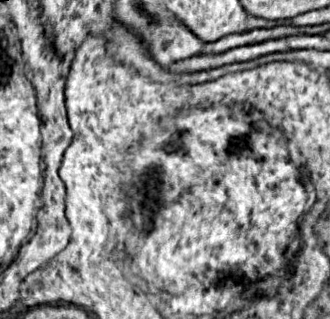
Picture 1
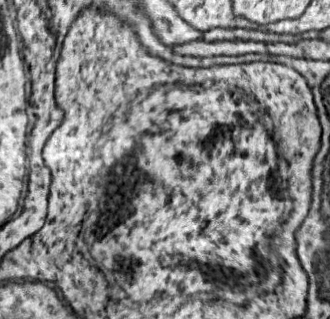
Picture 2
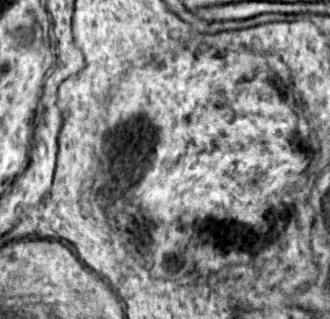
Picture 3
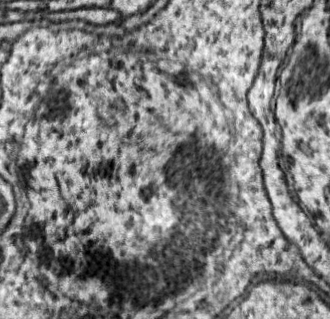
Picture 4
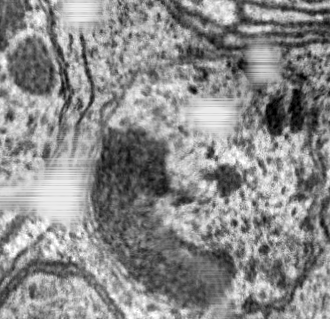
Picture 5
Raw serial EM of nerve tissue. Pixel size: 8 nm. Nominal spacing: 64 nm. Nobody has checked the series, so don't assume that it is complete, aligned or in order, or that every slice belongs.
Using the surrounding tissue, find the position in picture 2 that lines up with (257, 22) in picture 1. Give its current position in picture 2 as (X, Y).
(241, 21)

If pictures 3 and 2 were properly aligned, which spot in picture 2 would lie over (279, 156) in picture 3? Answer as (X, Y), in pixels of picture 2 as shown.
(260, 204)

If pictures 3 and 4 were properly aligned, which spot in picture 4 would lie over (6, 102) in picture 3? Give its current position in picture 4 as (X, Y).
(317, 153)

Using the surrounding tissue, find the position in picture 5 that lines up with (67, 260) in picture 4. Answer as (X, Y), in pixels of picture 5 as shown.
(257, 265)

